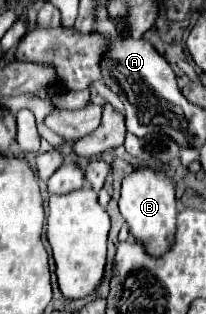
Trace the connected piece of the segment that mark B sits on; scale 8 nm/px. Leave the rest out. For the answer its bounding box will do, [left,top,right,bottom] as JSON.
[120,167,176,255]

